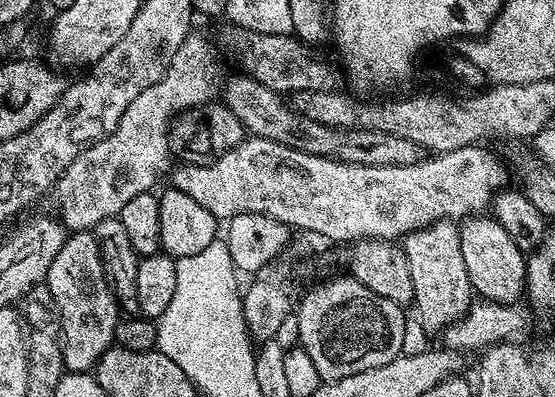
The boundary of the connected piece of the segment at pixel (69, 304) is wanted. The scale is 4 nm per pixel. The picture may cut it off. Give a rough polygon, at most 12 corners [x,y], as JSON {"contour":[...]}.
{"contour":[[91,231],[69,235],[46,283],[65,369],[91,373],[118,321]]}

